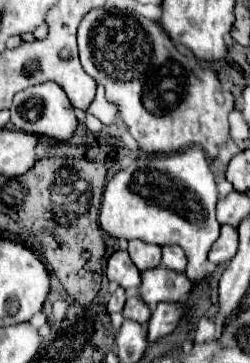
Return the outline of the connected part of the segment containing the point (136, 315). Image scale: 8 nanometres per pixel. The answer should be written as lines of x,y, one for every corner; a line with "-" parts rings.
132,295
126,305
124,305
124,311
122,315
130,321
136,321
140,325
146,325
148,319
150,319
150,309
146,307
146,303
142,303
142,299
138,295

